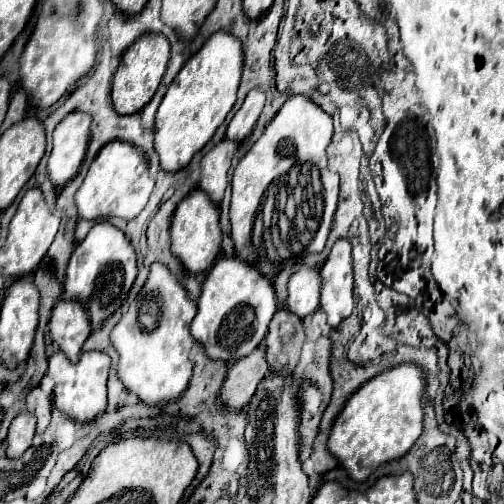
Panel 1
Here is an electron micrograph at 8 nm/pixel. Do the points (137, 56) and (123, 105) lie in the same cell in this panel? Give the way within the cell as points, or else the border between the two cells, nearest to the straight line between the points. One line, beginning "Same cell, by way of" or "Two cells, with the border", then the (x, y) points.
Same cell, by way of (135, 84)

